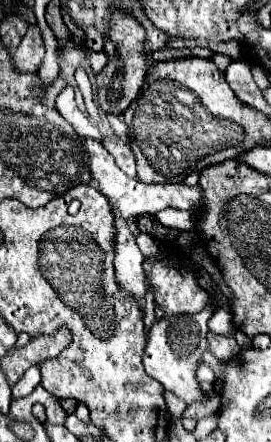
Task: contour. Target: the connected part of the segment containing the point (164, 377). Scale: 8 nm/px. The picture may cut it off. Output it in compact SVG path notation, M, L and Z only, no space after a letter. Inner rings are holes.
M220 285L216 295L210 295L208 305L194 315L172 315L172 317L162 317L156 321L150 331L148 331L148 345L144 353L144 369L146 373L156 379L158 383L164 385L166 391L172 391L180 399L184 399L188 405L194 401L204 401L206 395L200 389L196 381L196 369L198 369L198 359L200 353L206 351L206 333L208 333L208 319L214 315L218 307L222 307L222 293Z

